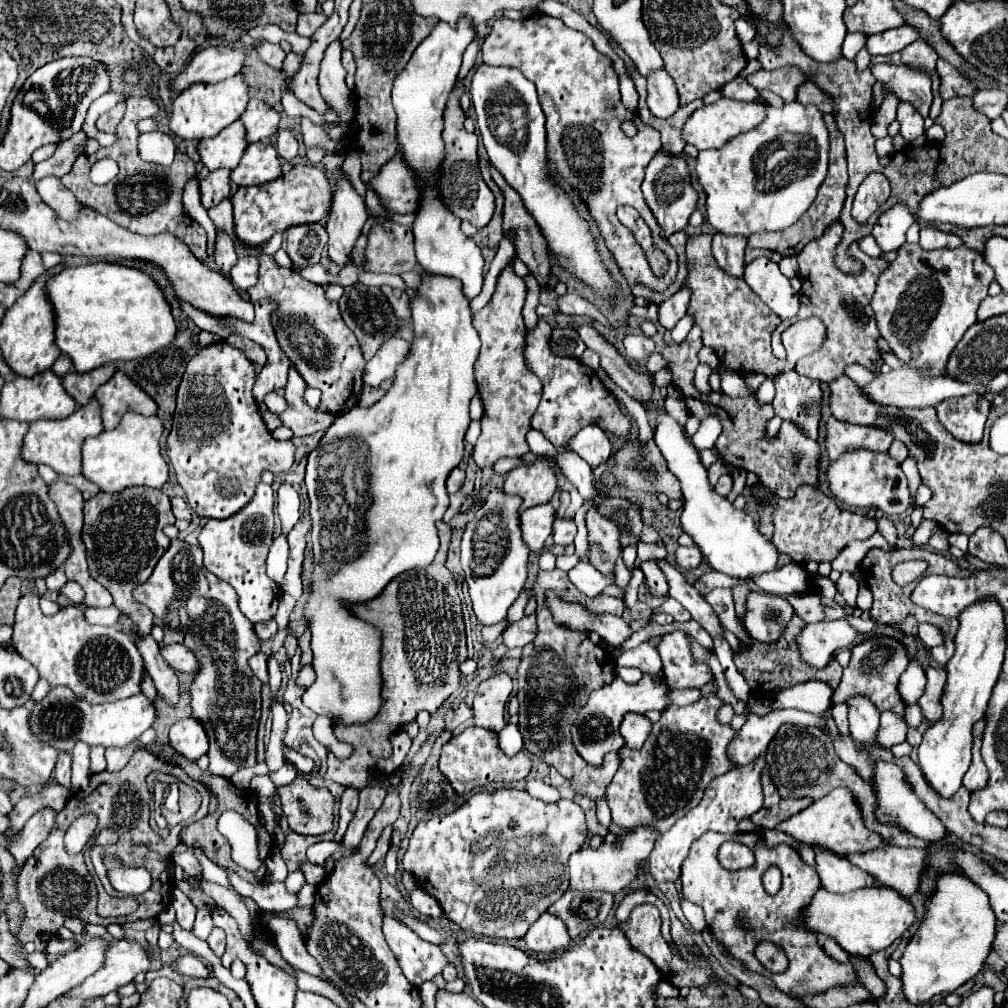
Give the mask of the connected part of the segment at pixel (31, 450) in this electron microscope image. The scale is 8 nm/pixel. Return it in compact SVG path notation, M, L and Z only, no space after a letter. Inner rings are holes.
M96 397L90 399L88 405L78 407L70 417L62 421L34 421L30 423L30 431L24 437L22 455L30 463L46 463L50 465L58 475L80 475L82 471L82 443L88 437L96 437L104 431L102 427L102 413L100 403Z

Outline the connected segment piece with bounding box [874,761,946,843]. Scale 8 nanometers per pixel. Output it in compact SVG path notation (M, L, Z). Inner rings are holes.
M878 761L876 773L874 773L874 793L876 793L876 799L878 799L878 819L882 823L898 823L908 833L912 833L916 837L922 837L930 843L942 841L946 837L946 829L940 823L940 819L934 813L930 813L926 809L926 805L914 795L912 787L904 781L904 773L896 765Z

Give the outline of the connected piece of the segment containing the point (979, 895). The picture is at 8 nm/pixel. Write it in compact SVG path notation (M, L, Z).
M942 875L938 879L936 893L928 901L926 909L928 911L926 911L926 917L924 917L922 925L918 927L916 935L908 941L908 945L904 949L904 955L900 959L904 995L912 1003L928 1001L932 995L952 993L962 983L972 979L982 969L988 953L992 951L992 941L996 937L996 915L990 911L988 895L964 875Z

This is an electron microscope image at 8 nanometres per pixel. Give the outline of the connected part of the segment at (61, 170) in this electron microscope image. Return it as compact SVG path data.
M78 131L70 139L64 139L62 143L58 143L56 153L50 159L46 159L46 161L42 161L34 167L32 179L42 179L46 175L62 177L64 173L68 173L70 167L74 165L74 161L78 159L78 155L84 153L84 145L86 145L88 139L90 137L84 131Z

